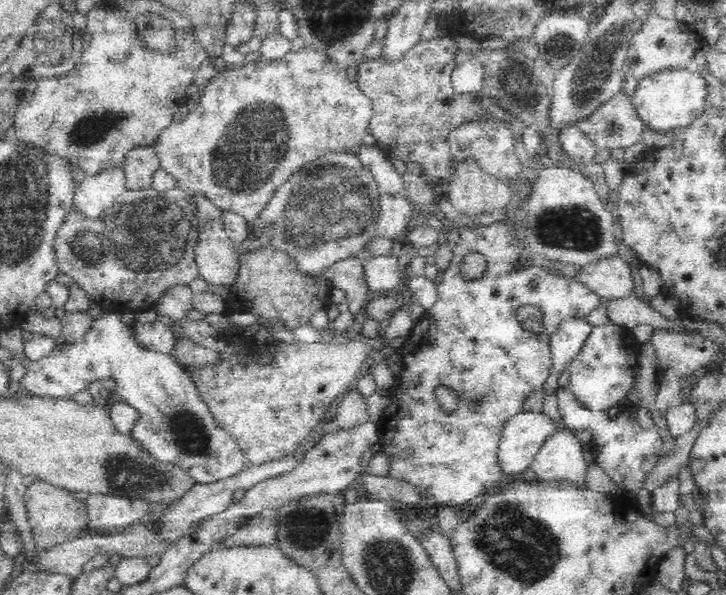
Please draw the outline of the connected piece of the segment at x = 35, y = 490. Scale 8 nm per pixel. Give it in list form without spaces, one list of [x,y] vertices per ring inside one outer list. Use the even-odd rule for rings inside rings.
[[[36,480],[27,488],[24,495],[24,505],[28,522],[32,527],[33,540],[40,550],[52,548],[66,540],[84,535],[86,527],[86,503],[84,500],[76,499],[72,492],[59,488],[42,480]]]

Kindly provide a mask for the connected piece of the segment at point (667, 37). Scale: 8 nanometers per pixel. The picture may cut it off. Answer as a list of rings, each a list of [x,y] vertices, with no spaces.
[[[651,10],[647,20],[632,37],[627,50],[627,72],[638,82],[657,72],[673,68],[691,68],[690,61],[696,50],[702,48],[702,37],[698,32],[689,30],[690,25],[681,24],[676,18],[664,18]]]

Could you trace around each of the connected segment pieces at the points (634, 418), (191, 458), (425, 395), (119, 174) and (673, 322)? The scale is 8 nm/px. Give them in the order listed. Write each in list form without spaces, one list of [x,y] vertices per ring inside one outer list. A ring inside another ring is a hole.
[[[557,387],[559,413],[563,426],[572,432],[592,432],[590,447],[596,455],[595,464],[606,471],[619,489],[638,491],[643,488],[646,474],[665,456],[660,430],[654,424],[650,410],[627,407],[610,419],[603,410],[584,408],[568,387]]]
[[[113,311],[100,315],[82,339],[77,338],[69,345],[61,343],[48,356],[29,362],[20,382],[21,387],[28,390],[28,396],[69,399],[76,392],[87,389],[92,382],[113,379],[117,383],[115,389],[120,400],[136,408],[140,414],[140,420],[136,421],[130,434],[134,440],[141,441],[142,446],[146,446],[146,450],[150,450],[150,454],[158,458],[158,461],[173,462],[180,468],[185,468],[198,484],[225,480],[242,472],[248,463],[237,440],[226,430],[220,429],[184,366],[171,353],[162,354],[138,346],[134,335],[130,334],[130,328],[131,325],[124,323],[119,313]]]
[[[518,172],[518,176],[514,179],[513,185],[516,186],[518,190],[520,205],[515,212],[511,212],[511,215],[505,215],[505,217],[503,217],[503,214],[500,214],[500,216],[498,215],[497,220],[491,226],[479,225],[476,226],[476,228],[470,228],[468,226],[461,226],[461,224],[458,225],[458,221],[455,217],[447,220],[446,230],[443,233],[442,238],[453,250],[453,258],[450,260],[448,268],[446,268],[446,270],[440,270],[439,274],[434,279],[439,294],[436,304],[433,304],[430,308],[426,309],[426,312],[418,319],[418,321],[416,321],[409,336],[404,339],[402,346],[400,346],[400,349],[398,350],[402,359],[402,370],[400,370],[400,374],[394,375],[394,379],[396,379],[394,388],[388,390],[388,392],[383,395],[383,398],[386,399],[386,408],[383,409],[382,416],[377,423],[377,426],[379,427],[378,444],[382,445],[384,453],[390,458],[391,465],[387,475],[390,479],[404,480],[412,484],[412,486],[416,486],[416,488],[423,493],[423,496],[426,496],[426,500],[428,500],[428,504],[424,506],[421,506],[420,504],[403,504],[395,502],[402,522],[408,520],[408,522],[413,522],[413,524],[416,525],[426,524],[426,522],[434,523],[435,511],[439,506],[442,506],[442,504],[452,506],[452,508],[457,511],[457,515],[463,520],[466,517],[466,513],[476,503],[485,498],[486,495],[498,491],[501,484],[508,481],[508,476],[503,472],[501,467],[502,464],[500,462],[500,444],[502,442],[502,436],[504,436],[504,428],[506,422],[510,418],[513,418],[522,412],[524,400],[526,400],[532,392],[542,389],[546,379],[551,375],[552,355],[549,345],[551,335],[557,331],[558,325],[564,319],[585,318],[585,316],[588,316],[594,308],[599,309],[602,307],[603,297],[592,292],[588,286],[575,277],[566,276],[559,271],[547,268],[547,266],[540,268],[540,266],[520,266],[520,264],[518,264],[520,260],[526,262],[528,258],[536,258],[535,252],[533,252],[532,248],[529,248],[528,243],[520,239],[520,232],[524,232],[523,228],[525,227],[525,220],[529,218],[529,196],[532,195],[533,186],[532,184],[528,184],[528,176],[522,172]],[[468,252],[479,252],[488,259],[487,269],[482,278],[469,281],[462,278],[462,273],[459,272],[459,266],[462,262],[462,258],[464,258]],[[532,282],[537,284],[535,288],[532,286]],[[526,304],[537,306],[539,310],[542,310],[542,320],[545,326],[545,329],[542,332],[529,332],[520,326],[520,322],[516,319],[516,312],[518,312],[518,308],[522,308],[522,306],[526,306]],[[437,387],[446,387],[456,391],[458,402],[456,402],[456,408],[454,408],[454,410],[446,410],[438,402],[436,396]]]
[[[113,168],[102,171],[100,175],[86,175],[75,187],[73,210],[90,220],[101,218],[105,210],[127,191],[124,172],[123,168]]]
[[[636,294],[624,298],[608,298],[603,302],[609,320],[629,329],[638,329],[642,324],[649,324],[655,329],[685,332],[681,319],[663,317],[650,303],[642,302]]]

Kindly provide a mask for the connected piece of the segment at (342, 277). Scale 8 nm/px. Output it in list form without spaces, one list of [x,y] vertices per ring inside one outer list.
[[[350,256],[324,270],[324,276],[329,280],[330,287],[341,288],[347,296],[349,311],[356,314],[370,300],[370,287],[363,273],[364,257]]]

